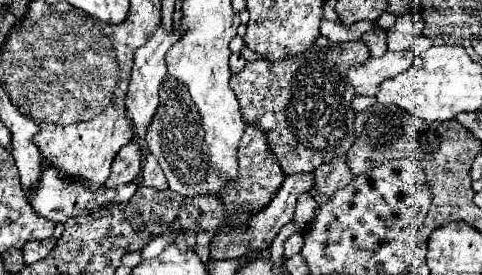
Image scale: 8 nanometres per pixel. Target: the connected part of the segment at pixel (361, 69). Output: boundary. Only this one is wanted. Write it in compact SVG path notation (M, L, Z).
M404 50L404 52L386 52L384 56L370 56L366 62L352 66L348 70L348 80L354 86L356 94L360 96L376 96L378 94L378 86L386 80L386 78L394 78L398 74L402 74L404 70L408 70L412 66L412 62L416 60L416 54L412 50Z

